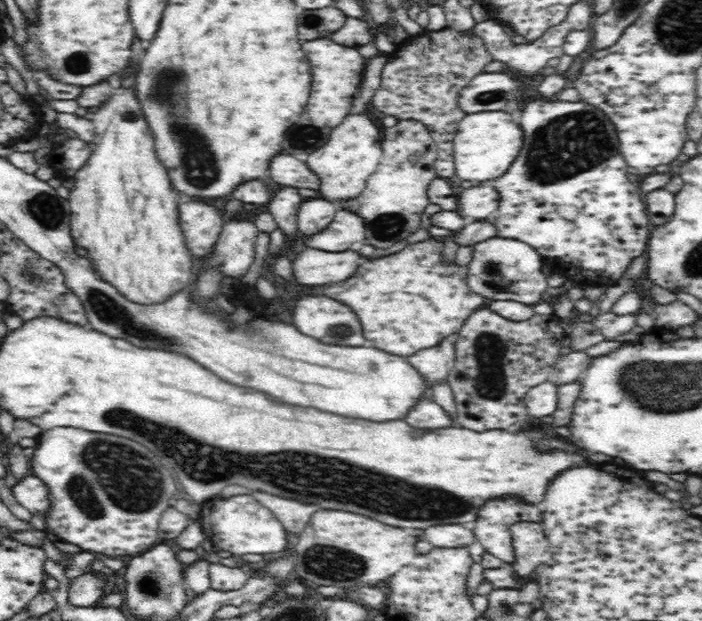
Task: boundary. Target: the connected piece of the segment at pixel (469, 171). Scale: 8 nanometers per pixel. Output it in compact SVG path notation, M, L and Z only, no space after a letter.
M504 110L468 113L460 120L454 140L457 175L474 184L487 183L502 176L520 155L524 144L521 126Z

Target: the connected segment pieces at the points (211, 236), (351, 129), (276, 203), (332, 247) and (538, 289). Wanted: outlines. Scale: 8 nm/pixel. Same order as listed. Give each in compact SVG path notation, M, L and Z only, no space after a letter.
M188 200L178 206L180 225L193 256L207 258L222 232L225 217L220 208L202 200Z
M364 114L348 116L338 128L334 128L330 142L312 152L306 160L306 166L320 180L318 194L324 196L324 200L332 200L337 206L338 200L359 198L364 193L369 176L376 172L383 159L381 138L382 132L378 130L378 126L372 124L370 118Z
M284 188L270 200L270 214L274 216L278 228L284 232L288 240L296 240L298 228L296 228L296 212L302 204L302 198L298 196L296 188Z
M340 212L336 214L334 222L318 236L312 236L306 246L314 246L320 250L330 250L330 252L342 252L350 250L356 242L366 240L366 223L364 218L356 216L356 212Z
M498 235L476 243L474 248L468 280L474 292L482 294L489 301L512 300L528 306L544 301L544 292L549 287L547 272L544 271L545 260L532 246Z

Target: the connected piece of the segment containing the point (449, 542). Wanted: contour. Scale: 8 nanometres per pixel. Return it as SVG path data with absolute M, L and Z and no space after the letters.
M437 524L425 528L423 535L436 548L468 547L477 540L472 530L460 524Z

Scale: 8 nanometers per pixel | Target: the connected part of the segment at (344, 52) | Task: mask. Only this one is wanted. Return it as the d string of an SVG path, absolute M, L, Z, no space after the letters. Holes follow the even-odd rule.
M310 40L304 44L304 50L312 62L314 84L312 88L322 94L338 94L350 98L364 74L364 58L358 48L348 48L336 44L334 40ZM350 82L350 90L346 84Z

